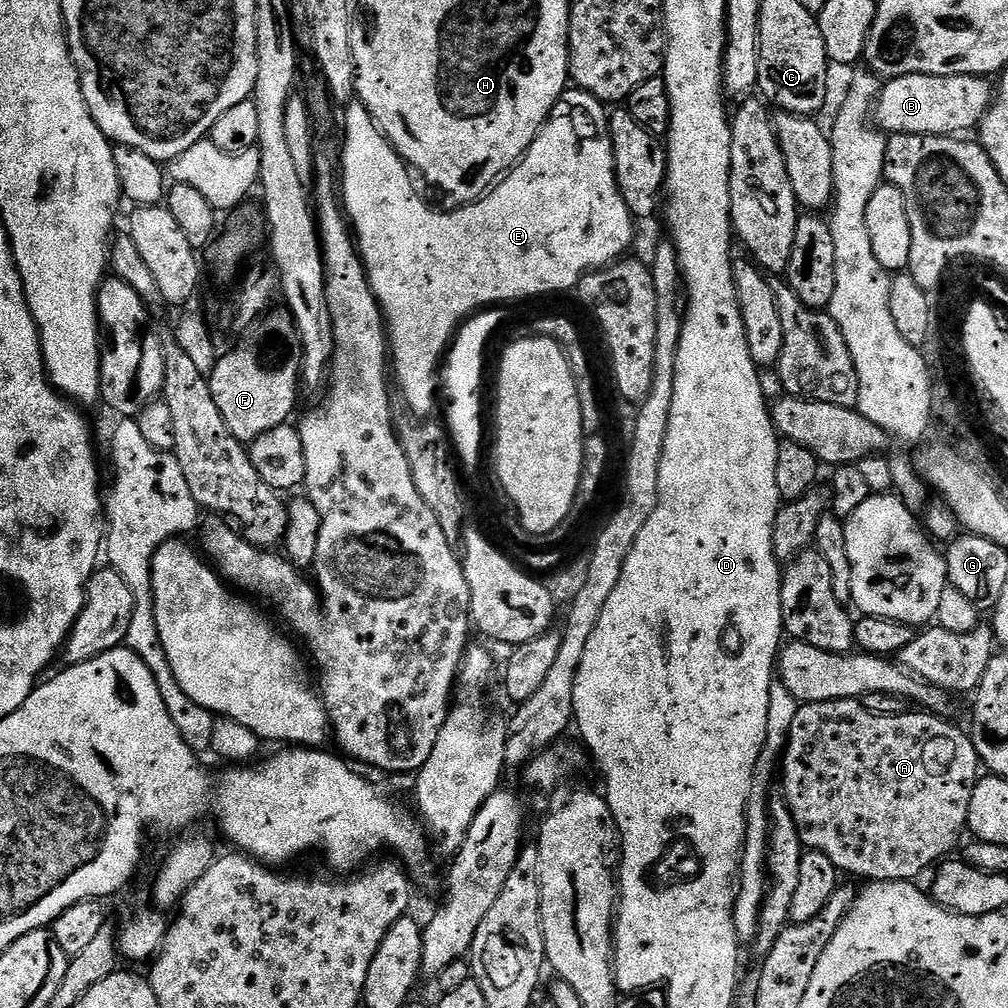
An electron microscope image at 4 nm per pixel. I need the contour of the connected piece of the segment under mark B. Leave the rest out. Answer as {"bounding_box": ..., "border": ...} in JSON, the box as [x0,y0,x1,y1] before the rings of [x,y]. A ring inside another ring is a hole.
{"bounding_box":[874,76,994,136],"border":[[[895,76],[874,101],[874,124],[885,134],[956,136],[977,127],[994,99],[994,88],[982,76]]]}

